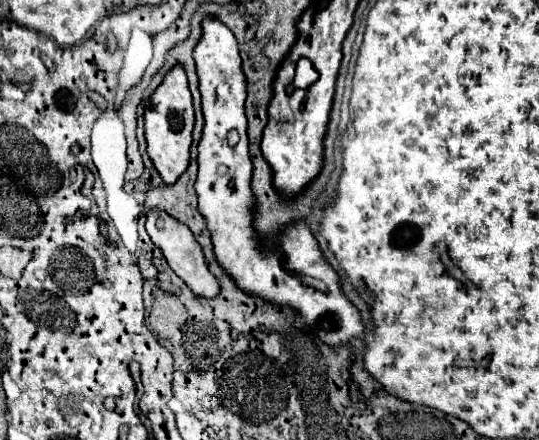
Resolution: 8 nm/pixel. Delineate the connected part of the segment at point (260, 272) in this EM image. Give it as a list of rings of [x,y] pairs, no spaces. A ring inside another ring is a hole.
[[[204,16],[204,20],[202,20],[202,36],[200,36],[200,40],[196,42],[196,46],[194,46],[194,50],[192,50],[192,56],[194,56],[194,62],[196,62],[196,74],[198,74],[198,80],[200,80],[200,94],[202,94],[202,114],[204,114],[204,130],[202,130],[202,138],[200,138],[200,144],[198,144],[198,180],[196,180],[196,194],[198,194],[198,210],[200,210],[200,214],[206,218],[206,222],[208,222],[208,230],[212,232],[212,242],[214,242],[214,254],[216,254],[216,260],[218,260],[218,264],[224,268],[224,272],[236,282],[236,286],[238,288],[242,288],[246,294],[252,294],[252,296],[260,296],[260,300],[262,302],[270,302],[270,304],[284,304],[284,306],[288,306],[288,308],[292,308],[292,310],[296,310],[298,314],[300,314],[300,318],[304,318],[304,324],[310,328],[312,326],[312,334],[316,336],[316,338],[320,338],[324,344],[328,344],[328,346],[342,346],[342,344],[348,344],[350,340],[354,340],[354,338],[358,338],[358,336],[362,336],[364,334],[364,322],[362,322],[362,316],[360,316],[360,310],[350,302],[350,298],[344,294],[344,290],[342,290],[342,284],[340,284],[340,276],[338,276],[338,272],[330,266],[330,262],[326,260],[326,256],[322,254],[322,250],[320,250],[320,246],[318,246],[318,240],[316,240],[316,236],[310,232],[310,228],[304,224],[304,222],[298,222],[296,226],[288,226],[286,230],[284,230],[284,236],[280,238],[280,246],[276,248],[276,252],[274,250],[268,250],[268,254],[264,254],[264,250],[260,248],[260,242],[256,240],[258,236],[256,236],[256,232],[252,230],[252,214],[254,214],[254,210],[252,210],[252,190],[250,190],[250,178],[252,178],[252,162],[250,162],[250,154],[248,154],[248,136],[246,136],[246,116],[244,116],[244,100],[246,100],[246,78],[244,78],[244,74],[242,74],[242,66],[240,66],[240,54],[238,54],[238,46],[236,46],[236,40],[234,40],[234,34],[230,32],[230,28],[228,26],[224,26],[218,18],[212,18],[212,16]],[[230,130],[236,130],[238,134],[240,134],[240,142],[236,144],[236,146],[230,146],[228,144],[228,132]],[[292,272],[302,272],[302,274],[308,274],[308,276],[312,276],[312,278],[318,278],[318,280],[322,280],[324,284],[326,284],[326,292],[320,292],[320,290],[316,290],[316,288],[310,288],[310,286],[304,286],[298,278],[294,278],[292,276]]]

